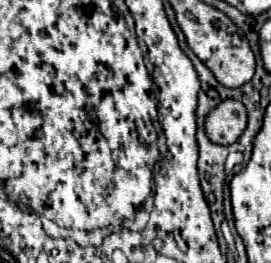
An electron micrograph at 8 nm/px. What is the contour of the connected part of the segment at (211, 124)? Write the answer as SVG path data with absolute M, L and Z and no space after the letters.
M223 100L205 118L207 138L215 144L233 144L247 126L247 110L239 100Z

